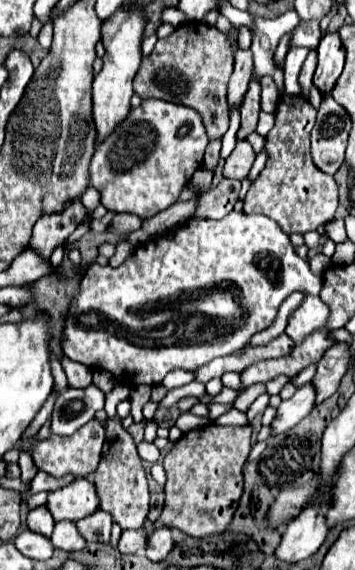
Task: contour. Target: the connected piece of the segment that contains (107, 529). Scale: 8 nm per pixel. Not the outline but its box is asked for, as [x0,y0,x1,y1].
[77,509,111,543]

